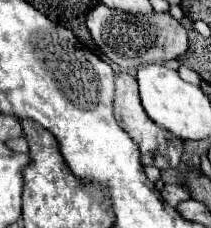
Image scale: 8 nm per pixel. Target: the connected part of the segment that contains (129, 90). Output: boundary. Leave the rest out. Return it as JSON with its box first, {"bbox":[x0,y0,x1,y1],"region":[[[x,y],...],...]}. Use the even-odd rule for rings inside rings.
{"bbox":[115,72,183,170],"region":[[[117,72],[115,74],[115,118],[119,122],[119,126],[131,136],[131,140],[139,146],[141,152],[141,162],[143,166],[153,164],[159,170],[165,168],[175,168],[181,162],[181,154],[183,154],[183,140],[169,134],[169,130],[157,126],[153,120],[149,120],[149,116],[145,114],[141,102],[139,102],[139,90],[137,90],[137,80],[131,74],[125,72]]]}

